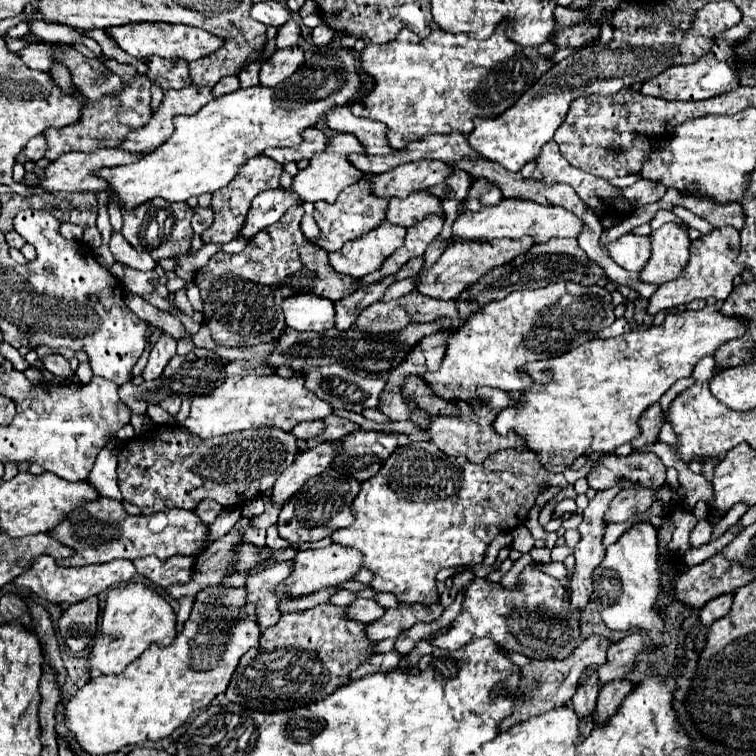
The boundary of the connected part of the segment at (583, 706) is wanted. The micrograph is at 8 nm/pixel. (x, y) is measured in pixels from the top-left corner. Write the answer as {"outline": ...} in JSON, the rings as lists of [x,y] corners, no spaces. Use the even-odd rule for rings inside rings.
{"outline":[[[590,670],[590,674],[578,684],[576,694],[572,696],[572,702],[574,702],[572,706],[574,706],[574,710],[584,718],[584,722],[582,722],[582,736],[588,736],[590,730],[594,728],[592,712],[594,712],[594,708],[596,708],[598,692],[600,692],[598,672],[596,672],[596,670]]]}

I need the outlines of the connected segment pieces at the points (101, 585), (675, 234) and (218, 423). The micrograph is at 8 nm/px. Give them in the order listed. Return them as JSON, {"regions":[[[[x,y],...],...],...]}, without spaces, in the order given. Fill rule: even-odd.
{"regions":[[[[40,556],[30,570],[20,574],[14,584],[28,588],[30,592],[54,602],[54,604],[74,604],[80,600],[86,600],[90,596],[100,594],[102,590],[114,586],[114,584],[124,584],[136,574],[134,562],[130,560],[112,560],[106,564],[92,564],[92,566],[82,566],[82,568],[70,568],[70,566],[60,566],[58,562],[52,560],[52,556]]],[[[664,224],[652,232],[652,256],[640,274],[642,282],[666,284],[680,276],[690,258],[690,236],[684,224]]],[[[262,374],[262,376],[228,376],[222,386],[212,390],[210,394],[196,396],[192,400],[190,416],[184,422],[178,422],[182,428],[190,430],[200,438],[222,436],[230,432],[240,432],[248,428],[282,428],[290,432],[300,422],[324,420],[334,414],[330,402],[318,398],[314,392],[308,392],[304,386],[306,378],[302,374],[292,374],[290,378],[282,378],[278,374]]]]}

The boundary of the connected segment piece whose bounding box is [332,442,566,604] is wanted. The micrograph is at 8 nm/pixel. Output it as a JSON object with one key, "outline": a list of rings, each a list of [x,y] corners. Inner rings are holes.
{"outline":[[[410,442],[408,446],[402,446],[402,448],[396,448],[390,458],[386,460],[386,464],[382,466],[382,470],[372,476],[370,480],[362,482],[362,490],[360,494],[356,496],[356,500],[352,502],[352,510],[356,512],[356,520],[352,526],[348,528],[342,528],[338,532],[332,534],[332,540],[336,544],[342,544],[342,546],[352,546],[352,548],[358,548],[362,554],[364,554],[364,568],[372,570],[374,572],[374,580],[370,582],[370,586],[378,592],[392,592],[398,596],[400,602],[406,602],[406,604],[436,604],[438,602],[438,590],[436,590],[436,574],[442,570],[442,568],[450,568],[450,566],[462,566],[462,564],[480,564],[484,560],[484,554],[490,546],[490,542],[500,534],[500,532],[508,532],[508,530],[514,530],[518,524],[522,524],[526,518],[528,518],[528,512],[530,508],[536,504],[536,498],[540,494],[540,490],[544,486],[550,486],[550,484],[558,484],[558,486],[566,486],[566,478],[560,474],[560,472],[546,472],[546,468],[542,468],[542,464],[538,464],[538,456],[534,456],[532,452],[520,452],[520,450],[500,450],[492,456],[488,456],[482,464],[472,464],[468,462],[464,456],[446,456],[442,454],[442,450],[436,446],[436,444],[430,444],[430,442]]]}

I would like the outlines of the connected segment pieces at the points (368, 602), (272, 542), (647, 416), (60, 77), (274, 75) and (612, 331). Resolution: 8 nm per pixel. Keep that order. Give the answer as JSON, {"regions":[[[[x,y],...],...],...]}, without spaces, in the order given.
{"regions":[[[[358,598],[354,604],[348,606],[350,618],[362,622],[374,622],[378,620],[378,616],[382,616],[382,612],[386,612],[386,608],[380,606],[374,598]]],[[[276,524],[267,529],[266,545],[273,550],[280,550],[280,548],[288,548],[290,544],[286,544],[286,540],[282,540],[282,536],[278,536]]],[[[660,404],[650,406],[650,408],[648,408],[648,412],[644,412],[644,414],[642,414],[642,420],[640,420],[642,434],[630,442],[630,444],[632,444],[632,448],[634,448],[634,450],[642,450],[646,444],[656,442],[658,432],[660,432],[662,424],[664,424],[664,418],[662,418]]],[[[56,64],[52,70],[50,70],[54,82],[62,88],[62,92],[70,92],[72,90],[72,78],[70,78],[70,70],[64,66],[64,64]]],[[[300,46],[276,50],[276,54],[266,64],[262,64],[260,84],[262,86],[276,86],[276,84],[284,82],[302,64],[302,58],[304,58],[304,52]]],[[[622,316],[622,318],[618,318],[612,326],[608,326],[608,328],[604,328],[602,332],[598,332],[598,338],[612,338],[612,336],[618,336],[618,334],[624,334],[624,332],[628,332],[630,330],[630,322]]]]}

